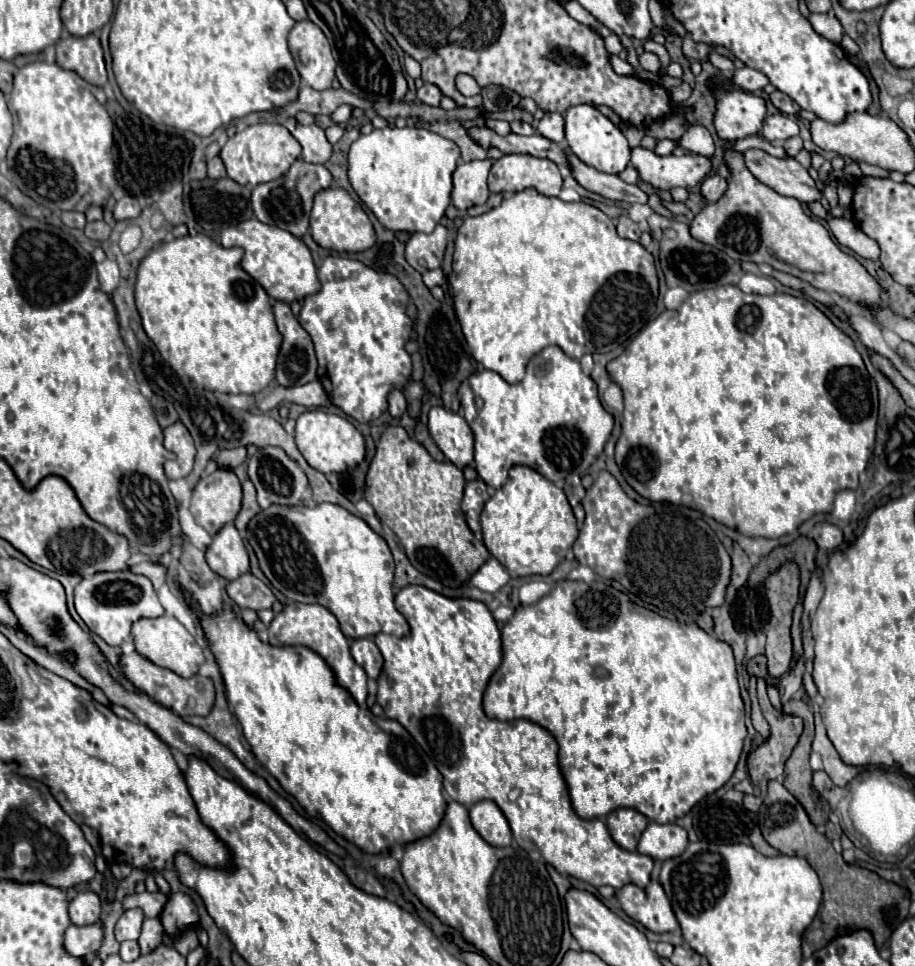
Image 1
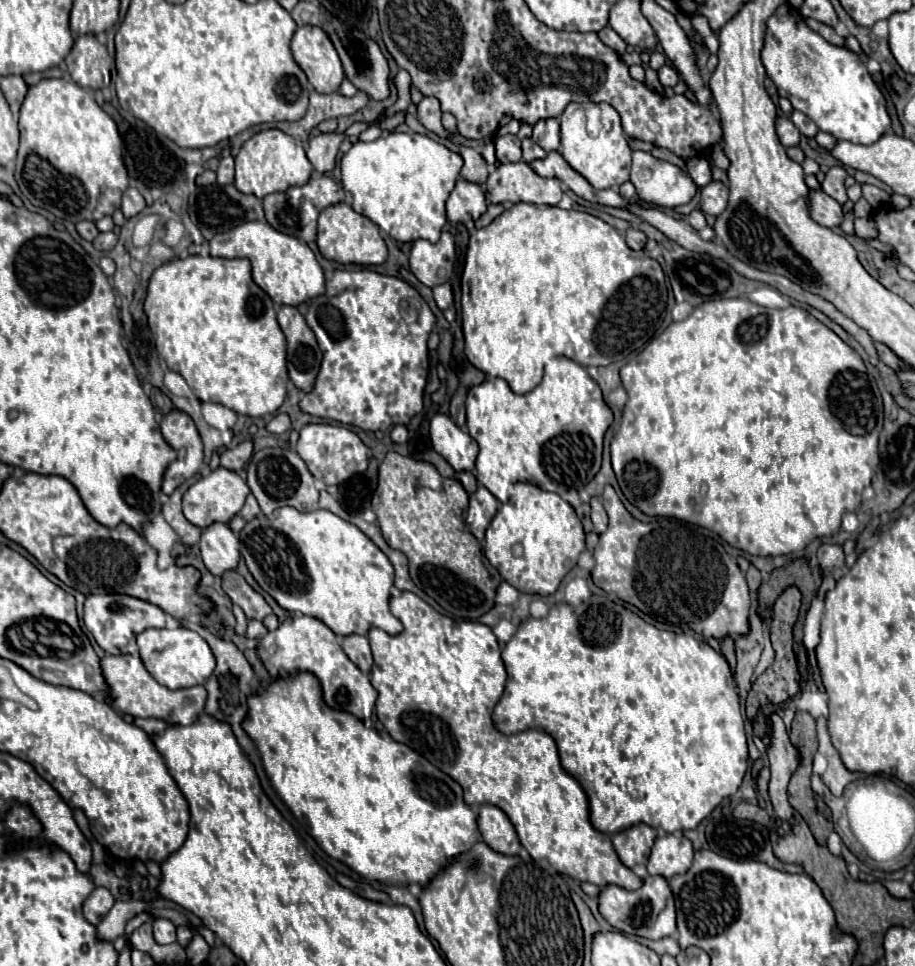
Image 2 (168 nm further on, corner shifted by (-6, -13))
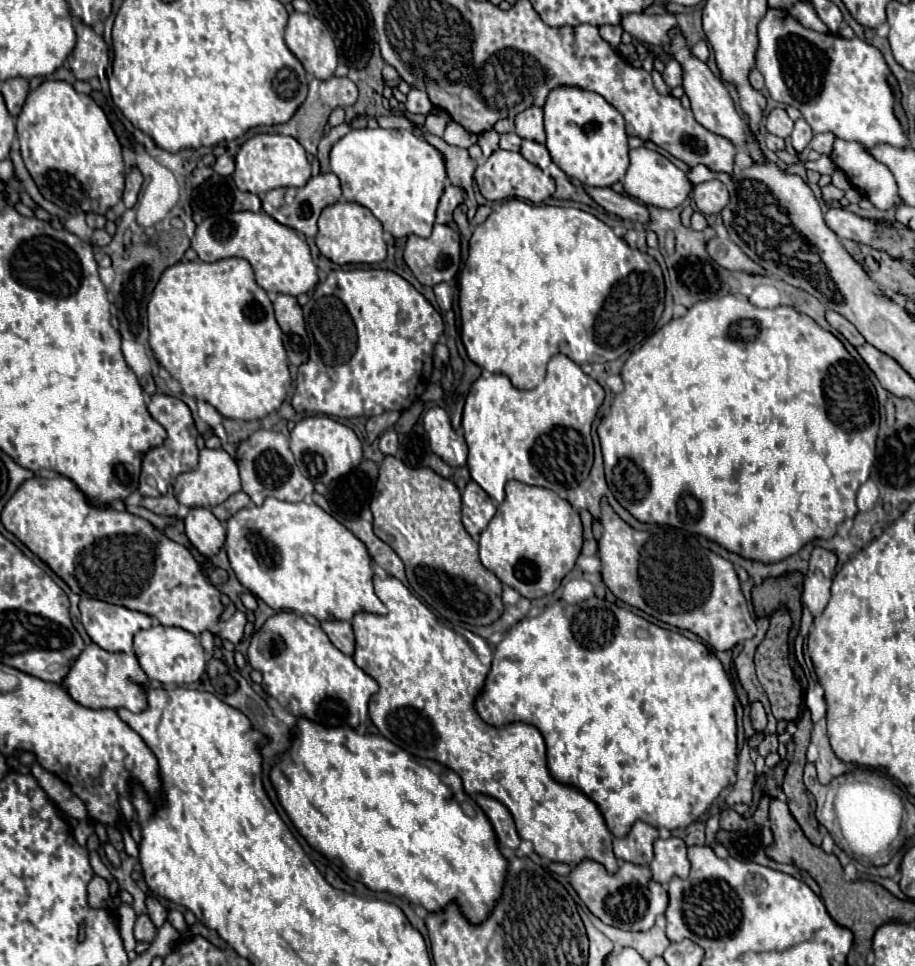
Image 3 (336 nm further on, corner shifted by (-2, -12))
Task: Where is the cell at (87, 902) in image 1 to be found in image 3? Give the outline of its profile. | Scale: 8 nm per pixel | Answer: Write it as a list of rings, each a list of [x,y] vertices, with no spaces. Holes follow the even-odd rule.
[[[93,876],[93,880],[87,886],[87,896],[89,896],[89,904],[91,908],[107,908],[107,900],[109,900],[109,884],[99,878]]]

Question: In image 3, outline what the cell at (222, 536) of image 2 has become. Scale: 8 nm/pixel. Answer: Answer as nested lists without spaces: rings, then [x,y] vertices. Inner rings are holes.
[[[191,508],[185,516],[185,532],[191,544],[207,558],[219,554],[225,548],[227,530],[207,508]]]

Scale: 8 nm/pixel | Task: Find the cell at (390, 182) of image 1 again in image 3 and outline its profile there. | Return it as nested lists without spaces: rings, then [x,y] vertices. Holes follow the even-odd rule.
[[[383,128],[351,130],[333,146],[329,164],[333,174],[341,182],[345,200],[369,208],[373,216],[383,224],[385,232],[389,232],[395,238],[405,238],[409,234],[423,238],[431,236],[435,224],[435,210],[447,180],[447,168],[445,168],[445,156],[427,140],[417,138],[411,130],[383,130]]]

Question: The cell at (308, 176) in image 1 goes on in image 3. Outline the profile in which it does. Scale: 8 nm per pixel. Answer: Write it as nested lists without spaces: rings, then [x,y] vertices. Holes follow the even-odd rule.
[[[327,172],[327,174],[313,176],[301,188],[275,188],[275,190],[267,192],[261,200],[261,206],[263,206],[263,212],[269,214],[271,218],[275,218],[279,224],[293,228],[295,232],[299,232],[303,236],[315,236],[317,234],[317,218],[319,218],[321,210],[329,204],[335,204],[339,198],[341,198],[339,178],[333,172]]]

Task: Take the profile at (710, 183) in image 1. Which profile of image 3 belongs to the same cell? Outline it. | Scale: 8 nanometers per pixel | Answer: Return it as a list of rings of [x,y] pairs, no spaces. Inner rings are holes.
[[[709,180],[693,188],[693,200],[703,214],[719,214],[729,202],[729,192],[719,180]]]

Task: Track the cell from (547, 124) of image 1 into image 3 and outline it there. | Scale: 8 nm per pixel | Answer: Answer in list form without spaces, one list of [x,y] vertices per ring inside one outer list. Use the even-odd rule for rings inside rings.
[[[531,106],[515,118],[517,134],[525,140],[533,140],[545,144],[545,128],[543,128],[543,108]]]

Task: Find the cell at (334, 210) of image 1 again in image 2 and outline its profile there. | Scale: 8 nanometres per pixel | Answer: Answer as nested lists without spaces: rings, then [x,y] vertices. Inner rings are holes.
[[[337,203],[319,215],[319,235],[317,235],[319,251],[325,259],[337,263],[355,263],[355,265],[381,265],[387,259],[387,247],[379,233],[379,227],[367,219],[365,215],[353,211],[347,203]]]

